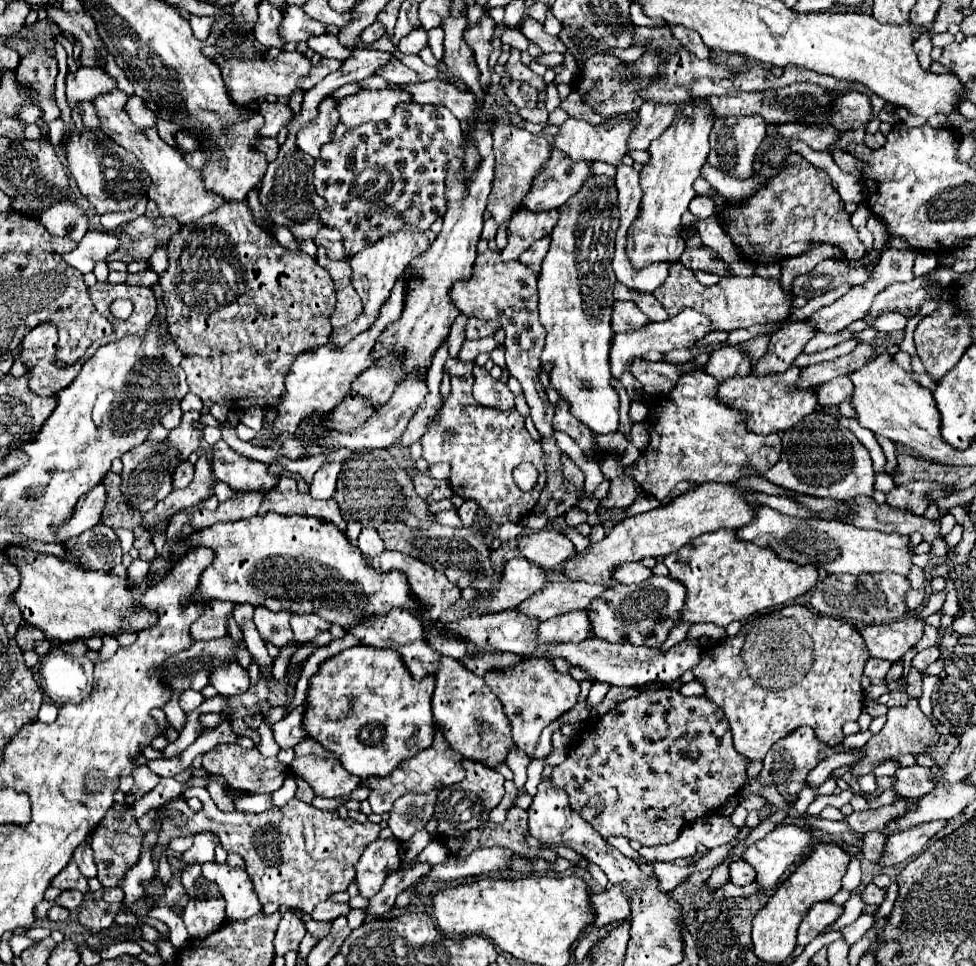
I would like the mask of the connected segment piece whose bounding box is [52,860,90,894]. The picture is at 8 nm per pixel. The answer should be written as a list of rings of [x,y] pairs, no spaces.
[[[70,860],[70,864],[52,880],[52,886],[60,888],[60,890],[78,890],[78,892],[88,892],[88,880],[80,874],[78,866],[74,860]]]

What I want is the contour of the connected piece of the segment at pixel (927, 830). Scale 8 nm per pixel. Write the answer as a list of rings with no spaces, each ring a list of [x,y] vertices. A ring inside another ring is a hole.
[[[932,820],[926,824],[918,824],[918,828],[906,828],[906,832],[896,832],[886,840],[886,856],[880,860],[882,866],[894,866],[918,856],[930,836],[940,832],[948,820]]]

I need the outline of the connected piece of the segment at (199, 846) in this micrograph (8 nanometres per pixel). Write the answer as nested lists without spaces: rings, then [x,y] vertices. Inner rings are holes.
[[[212,832],[196,834],[192,848],[182,854],[180,862],[184,862],[184,864],[192,864],[192,862],[198,862],[198,864],[212,862],[212,860],[214,860],[214,848],[216,848],[218,844],[220,844],[220,842],[218,842],[218,836],[212,834]]]

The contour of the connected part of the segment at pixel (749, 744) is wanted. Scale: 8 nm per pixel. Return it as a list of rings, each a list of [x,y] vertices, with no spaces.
[[[790,604],[748,620],[734,638],[702,648],[702,660],[692,672],[704,686],[704,696],[728,716],[734,748],[750,760],[764,760],[778,738],[800,726],[810,726],[830,746],[840,744],[844,722],[856,722],[862,714],[860,678],[868,658],[866,644],[854,626]]]

